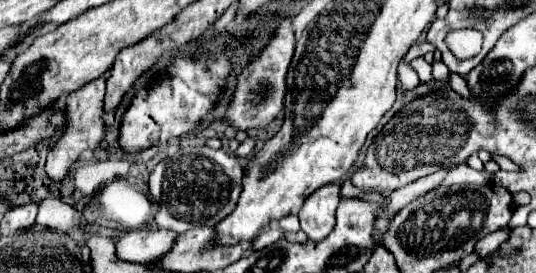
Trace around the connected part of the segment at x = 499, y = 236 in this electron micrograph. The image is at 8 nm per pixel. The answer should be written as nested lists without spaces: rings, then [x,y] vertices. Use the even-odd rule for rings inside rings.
[[[503,227],[503,229],[499,229],[499,231],[495,231],[495,233],[489,233],[483,241],[479,241],[479,245],[475,245],[473,253],[475,253],[477,257],[491,255],[491,253],[501,245],[501,243],[507,241],[509,233],[511,233],[511,227]]]

